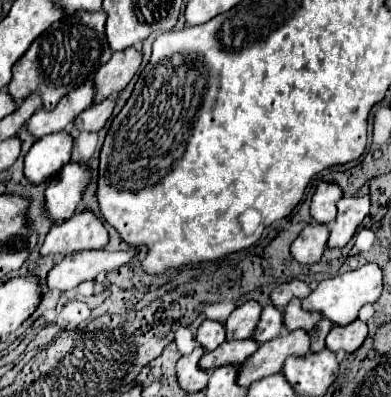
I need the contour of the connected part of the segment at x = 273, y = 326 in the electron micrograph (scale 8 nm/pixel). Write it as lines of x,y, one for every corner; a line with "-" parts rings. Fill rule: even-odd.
268,305
268,307
262,309
262,317
258,321
258,327
254,329
252,339
258,345
262,345
262,343
266,343
266,341
270,341
274,337
280,337
282,329
284,329
284,325
282,325
280,309
276,309
274,305

